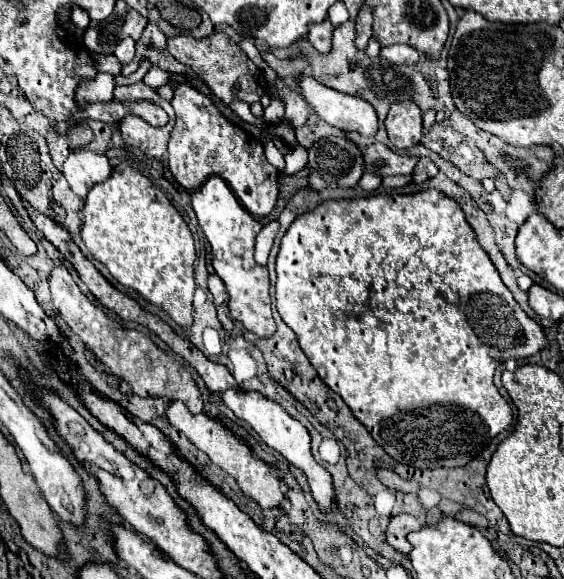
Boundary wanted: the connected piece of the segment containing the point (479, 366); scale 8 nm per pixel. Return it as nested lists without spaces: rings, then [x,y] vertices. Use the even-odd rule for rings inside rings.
[[[436,188],[413,194],[377,194],[352,200],[324,200],[314,210],[298,216],[286,230],[280,242],[280,252],[276,256],[276,308],[282,320],[296,332],[302,352],[308,356],[318,376],[336,394],[344,398],[354,416],[370,430],[372,438],[396,462],[410,464],[416,468],[464,466],[472,458],[476,458],[496,434],[500,434],[502,430],[510,430],[514,420],[512,408],[500,396],[492,380],[496,364],[500,366],[500,360],[508,358],[523,360],[521,358],[532,356],[548,346],[542,326],[528,318],[526,312],[516,304],[512,292],[500,280],[496,266],[492,266],[492,260],[480,248],[476,234],[472,226],[466,222],[466,216],[458,202],[444,196]]]

